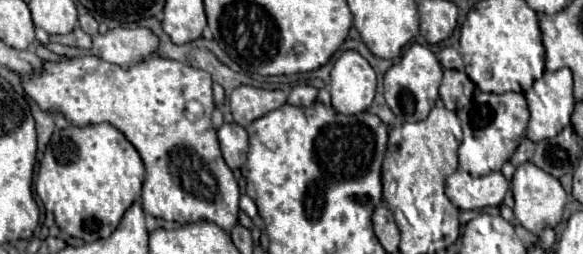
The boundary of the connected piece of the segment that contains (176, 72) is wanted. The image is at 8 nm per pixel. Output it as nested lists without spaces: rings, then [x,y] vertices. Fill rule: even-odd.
[[[95,55],[73,57],[69,61],[57,61],[57,63],[45,61],[45,71],[39,77],[35,75],[23,77],[23,89],[33,101],[37,101],[41,109],[59,107],[59,111],[69,119],[69,123],[77,127],[111,123],[133,143],[133,147],[139,151],[145,163],[145,183],[143,183],[145,213],[177,223],[195,223],[207,219],[217,223],[223,231],[231,233],[231,229],[239,223],[239,185],[233,177],[233,171],[227,167],[221,155],[217,133],[211,123],[213,113],[211,83],[213,81],[207,71],[183,65],[173,59],[163,59],[159,55],[145,59],[127,71]],[[191,103],[201,107],[201,115],[193,115],[187,109]]]

